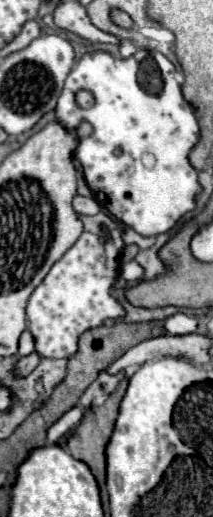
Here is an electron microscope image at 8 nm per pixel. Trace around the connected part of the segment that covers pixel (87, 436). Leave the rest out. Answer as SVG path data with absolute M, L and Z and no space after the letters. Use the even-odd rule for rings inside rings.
M90 407L82 417L82 421L76 425L76 429L72 429L66 443L70 455L84 461L92 469L98 481L98 487L102 491L102 497L106 497L106 453L104 451L116 421L116 413L114 417L110 415L112 411L100 413Z

